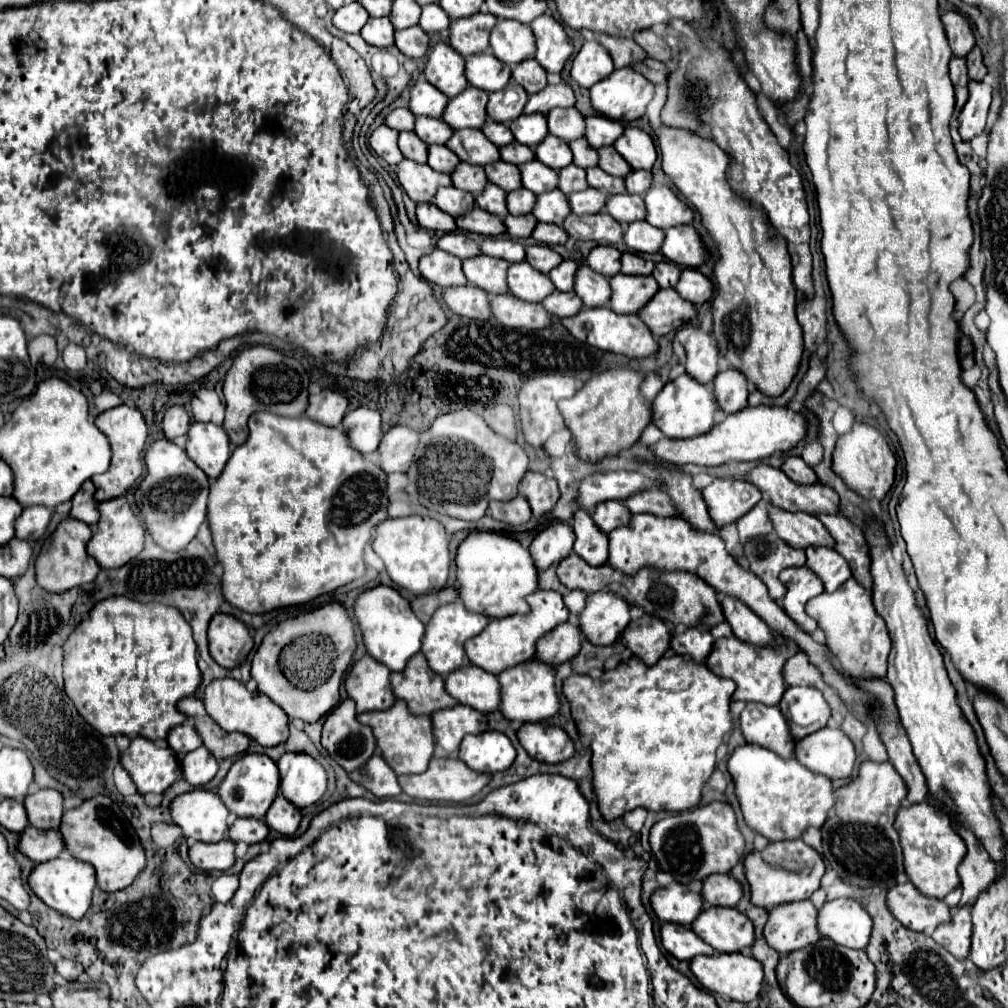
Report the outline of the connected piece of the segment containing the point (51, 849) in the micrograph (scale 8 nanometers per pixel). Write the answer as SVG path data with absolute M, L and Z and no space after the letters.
M26 826L18 836L16 850L28 856L32 862L46 862L58 858L58 854L64 850L64 842L56 830L36 830Z

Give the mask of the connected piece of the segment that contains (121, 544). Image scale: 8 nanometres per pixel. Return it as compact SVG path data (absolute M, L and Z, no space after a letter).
M124 496L100 502L98 512L100 512L100 520L96 522L94 534L92 534L90 542L86 544L86 550L92 558L98 560L100 568L120 568L142 552L146 530L144 530L142 522L132 514L130 504Z

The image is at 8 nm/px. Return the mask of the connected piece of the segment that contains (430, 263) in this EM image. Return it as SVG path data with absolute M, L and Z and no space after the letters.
M436 248L432 254L428 254L420 260L420 272L428 282L438 284L442 288L468 284L464 272L462 272L462 262L440 248Z

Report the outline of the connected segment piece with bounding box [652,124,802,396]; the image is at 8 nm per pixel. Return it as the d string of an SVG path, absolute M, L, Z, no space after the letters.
M660 124L660 126L652 128L652 130L654 130L654 134L656 134L658 142L660 142L660 150L662 150L662 170L664 170L668 176L672 176L672 180L674 180L676 188L680 190L680 194L688 200L690 206L696 208L696 212L702 216L704 228L712 234L712 238L714 238L716 244L718 244L720 260L718 260L718 264L714 266L714 274L716 274L716 280L718 280L718 294L716 294L716 298L712 300L712 318L714 318L712 338L716 340L720 358L724 358L726 364L728 364L730 368L742 372L742 374L746 376L746 380L752 382L762 394L766 394L766 396L780 396L780 394L792 384L792 380L794 380L796 372L798 372L798 366L800 366L800 358L802 358L802 328L800 328L800 324L798 324L798 320L796 320L796 288L794 288L794 284L792 284L792 262L790 262L790 254L788 254L788 250L786 250L786 242L784 242L782 238L776 238L776 236L770 234L768 220L766 220L766 216L764 216L764 212L762 212L760 208L748 206L746 200L740 200L740 198L732 192L732 188L728 186L728 180L726 180L726 168L728 168L728 164L730 164L730 158L718 148L718 144L716 144L714 140L710 142L708 138L702 138L702 136L698 136L698 134L692 134L690 130L670 128L670 126L664 126L664 124Z

